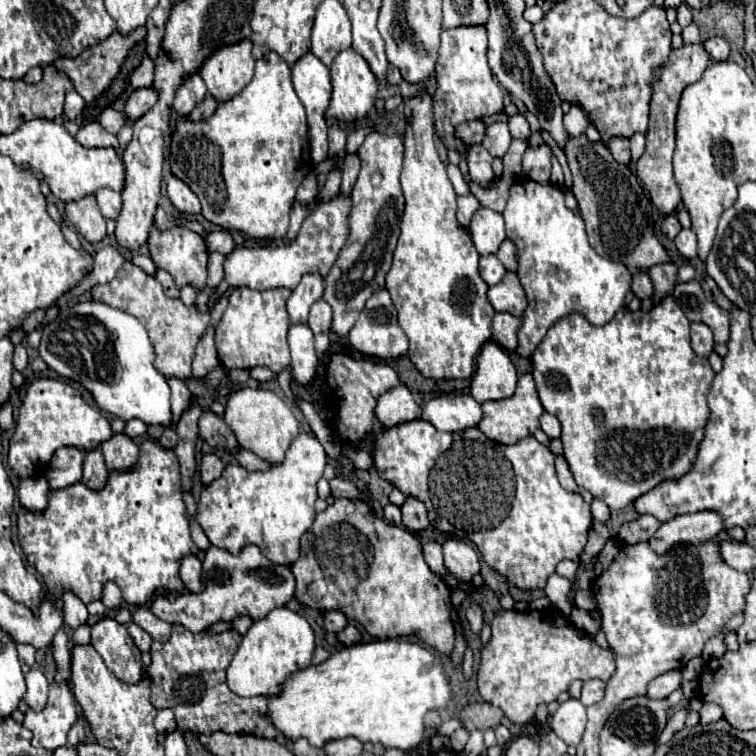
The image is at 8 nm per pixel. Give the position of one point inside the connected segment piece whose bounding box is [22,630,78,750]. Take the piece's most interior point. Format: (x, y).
(49, 728)

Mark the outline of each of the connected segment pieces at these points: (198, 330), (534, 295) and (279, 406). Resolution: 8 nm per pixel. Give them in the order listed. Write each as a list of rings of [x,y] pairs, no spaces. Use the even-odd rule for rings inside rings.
[[[124,262],[112,282],[98,284],[92,288],[92,300],[126,310],[146,326],[148,336],[156,350],[156,362],[154,362],[156,370],[162,372],[166,378],[180,378],[180,380],[188,380],[192,374],[192,358],[196,344],[200,342],[204,330],[210,326],[210,310],[218,302],[214,294],[216,290],[210,290],[208,310],[198,312],[196,306],[186,306],[180,298],[166,296],[160,282],[154,276],[140,270],[138,266],[134,266],[132,262]]]
[[[514,182],[510,186],[510,198],[508,206],[504,210],[506,218],[506,236],[518,246],[518,278],[524,286],[524,292],[528,296],[528,308],[524,312],[522,320],[522,330],[518,332],[518,354],[520,356],[530,356],[546,332],[564,316],[570,314],[582,314],[590,324],[602,326],[614,318],[614,314],[624,306],[626,292],[630,290],[632,276],[626,266],[618,262],[610,262],[594,252],[594,248],[588,244],[588,236],[584,230],[584,220],[576,216],[566,204],[564,204],[564,194],[560,188],[552,184],[538,184],[538,182]]]
[[[236,390],[226,404],[224,420],[232,428],[242,448],[252,450],[256,456],[270,464],[280,464],[284,460],[284,452],[288,450],[288,446],[300,434],[300,422],[292,414],[292,408],[270,390]]]

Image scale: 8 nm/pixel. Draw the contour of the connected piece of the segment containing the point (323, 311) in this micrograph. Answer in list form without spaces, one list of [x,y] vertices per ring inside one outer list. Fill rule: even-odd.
[[[318,300],[310,308],[308,326],[312,328],[314,334],[328,334],[330,332],[330,328],[332,328],[332,308],[324,300]]]

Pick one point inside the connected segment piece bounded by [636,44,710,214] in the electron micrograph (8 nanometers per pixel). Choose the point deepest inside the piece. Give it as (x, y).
(685, 65)

